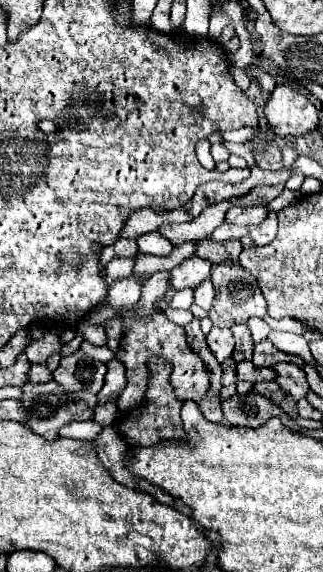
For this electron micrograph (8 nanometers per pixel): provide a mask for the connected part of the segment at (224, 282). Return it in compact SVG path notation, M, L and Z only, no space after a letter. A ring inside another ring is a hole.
M239 264L215 266L213 286L213 312L225 312L225 316L209 316L213 326L231 328L235 324L247 322L251 316L265 316L265 298L259 294L259 286L255 286L251 274L247 274L247 270L239 270Z

